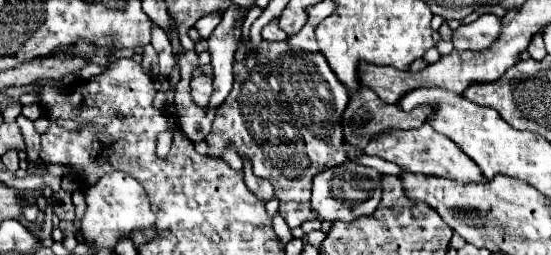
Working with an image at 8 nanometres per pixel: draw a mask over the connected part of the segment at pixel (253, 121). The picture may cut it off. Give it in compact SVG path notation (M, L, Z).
M261 43L259 53L255 57L247 57L245 61L235 63L233 67L235 83L225 99L225 103L217 109L213 119L213 129L207 135L209 149L206 156L222 158L227 141L235 143L237 153L241 157L249 157L253 163L253 173L265 177L275 187L275 195L279 197L279 213L289 225L289 229L301 227L305 221L315 219L311 213L309 197L311 197L311 179L327 167L335 167L347 161L343 149L343 131L341 131L341 115L349 101L349 93L345 85L333 75L329 63L321 53L309 53L301 49L289 47L283 43Z

